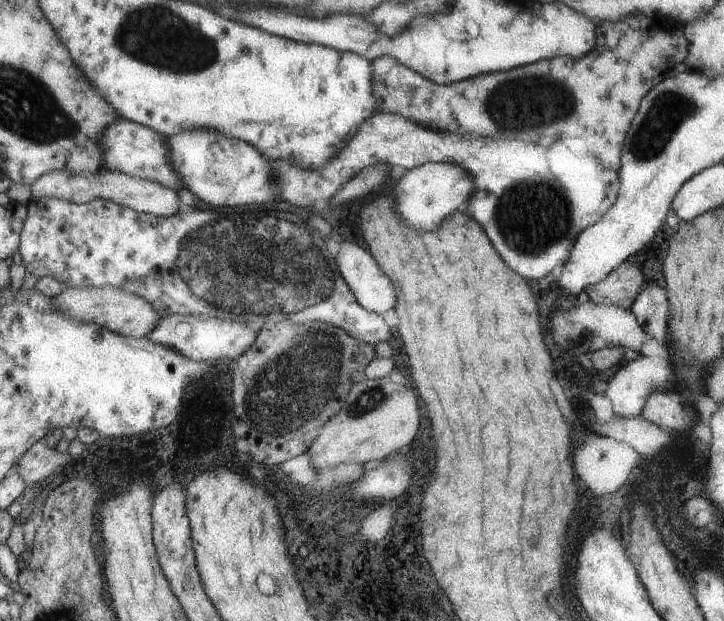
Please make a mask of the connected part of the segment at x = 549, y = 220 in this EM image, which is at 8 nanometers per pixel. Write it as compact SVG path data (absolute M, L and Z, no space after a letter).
M379 110L363 122L354 138L327 165L309 167L308 170L291 166L286 160L276 160L274 165L276 182L279 182L282 188L279 200L286 200L308 212L328 204L330 198L362 172L364 166L390 164L400 172L432 162L452 162L471 174L475 179L475 192L461 210L476 218L476 222L480 222L480 226L488 230L488 238L492 238L492 244L496 246L496 250L500 250L504 262L508 262L508 266L512 266L516 274L522 274L528 280L541 280L556 266L564 266L579 234L595 225L612 208L619 200L621 189L620 174L610 170L601 158L592 154L591 146L588 146L584 137L567 138L564 142L555 142L551 146L516 139L496 140L490 137L472 140L434 130L432 127L410 122L397 114L386 114Z

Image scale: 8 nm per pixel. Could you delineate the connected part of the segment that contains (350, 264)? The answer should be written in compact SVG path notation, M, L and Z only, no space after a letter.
M330 238L325 239L325 248L328 249L329 253L337 254L341 275L352 290L356 300L368 312L382 315L384 312L388 312L390 308L394 308L394 300L398 300L399 290L383 269L378 268L379 264L376 264L376 260L364 248L360 248L360 246L348 240L343 240L339 244Z

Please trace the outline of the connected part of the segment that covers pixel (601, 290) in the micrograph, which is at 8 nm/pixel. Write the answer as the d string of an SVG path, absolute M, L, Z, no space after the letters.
M623 262L603 281L587 286L585 291L591 301L596 304L619 306L631 310L634 296L642 288L642 282L644 282L642 272L632 262Z

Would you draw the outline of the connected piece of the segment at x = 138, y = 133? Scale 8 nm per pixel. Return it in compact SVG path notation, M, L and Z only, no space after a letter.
M119 116L115 124L105 133L100 147L105 148L102 169L106 171L118 171L133 177L159 182L170 190L184 188L184 182L172 163L171 148L168 147L167 138L159 131L152 130L151 127L142 126L140 123Z

